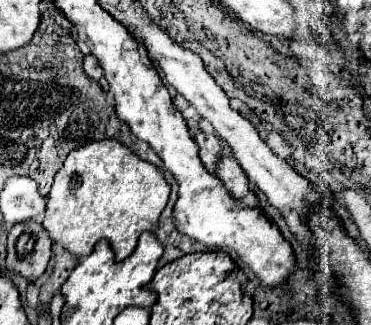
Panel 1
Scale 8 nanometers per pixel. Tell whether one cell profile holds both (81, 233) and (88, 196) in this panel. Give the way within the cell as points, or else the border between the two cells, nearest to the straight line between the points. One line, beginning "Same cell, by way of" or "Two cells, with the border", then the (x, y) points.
Same cell, by way of (84, 215)

